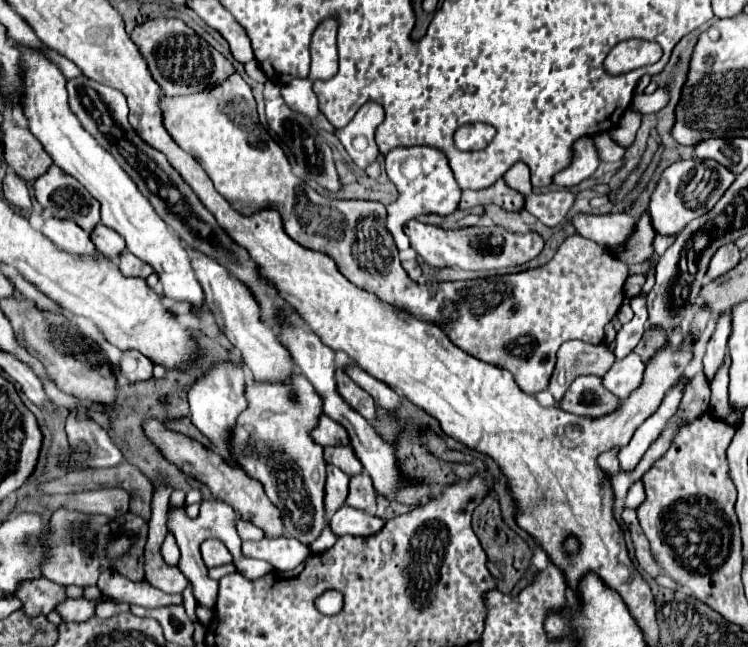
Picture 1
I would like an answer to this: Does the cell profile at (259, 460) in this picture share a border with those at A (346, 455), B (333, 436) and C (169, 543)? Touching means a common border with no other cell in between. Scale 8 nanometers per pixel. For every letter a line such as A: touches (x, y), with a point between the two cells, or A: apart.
A: touches (323, 457)
B: touches (311, 431)
C: apart

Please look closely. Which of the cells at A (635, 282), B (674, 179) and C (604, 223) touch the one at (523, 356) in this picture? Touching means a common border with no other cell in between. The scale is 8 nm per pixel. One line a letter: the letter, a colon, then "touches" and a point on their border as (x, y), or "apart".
A: touches (623, 287)
B: touches (651, 223)
C: touches (593, 240)

